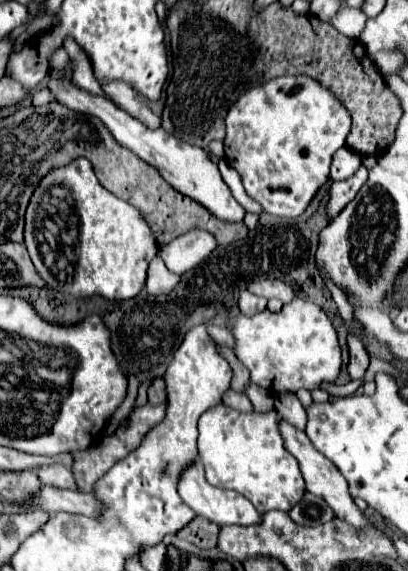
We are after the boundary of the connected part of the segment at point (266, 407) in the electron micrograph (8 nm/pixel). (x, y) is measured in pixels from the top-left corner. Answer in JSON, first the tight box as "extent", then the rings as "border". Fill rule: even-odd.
{"extent":[245,383,275,413],"border":[[[253,383],[249,385],[249,389],[245,391],[245,395],[251,399],[253,411],[257,411],[257,413],[267,413],[267,411],[275,409],[273,395],[267,395],[267,391],[263,391],[261,387],[255,387]]]}

